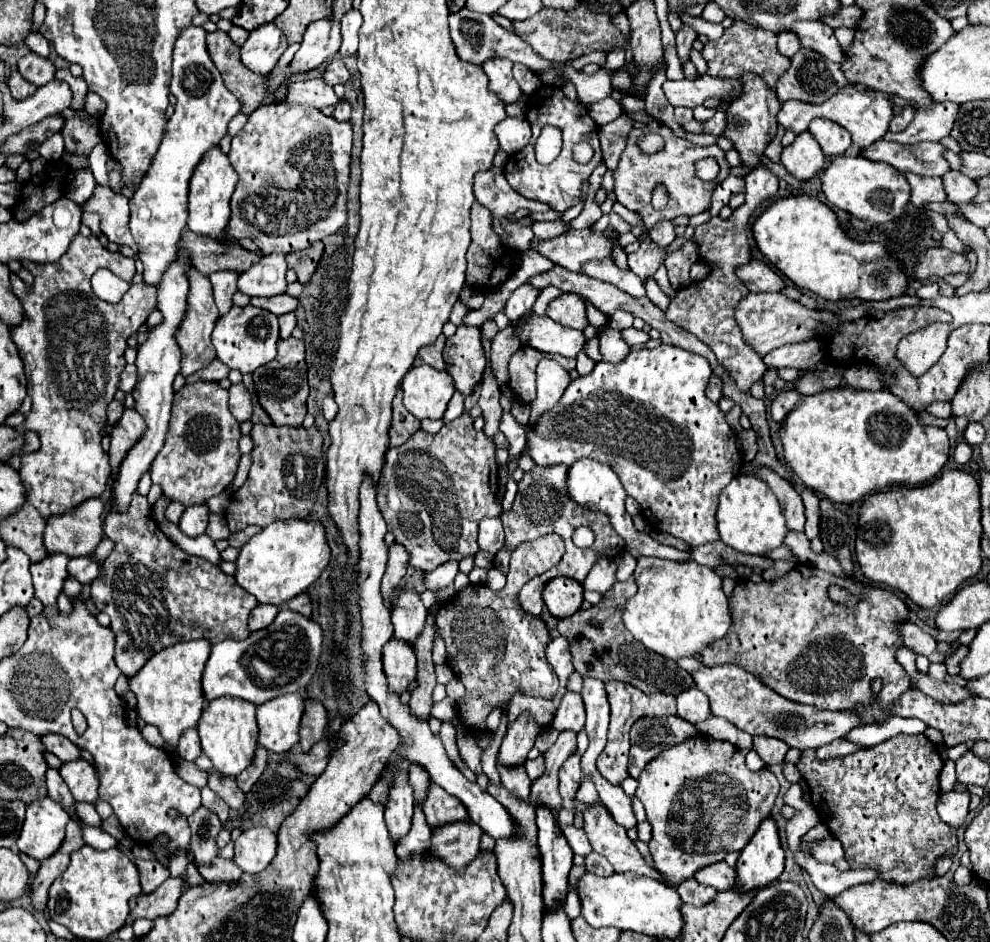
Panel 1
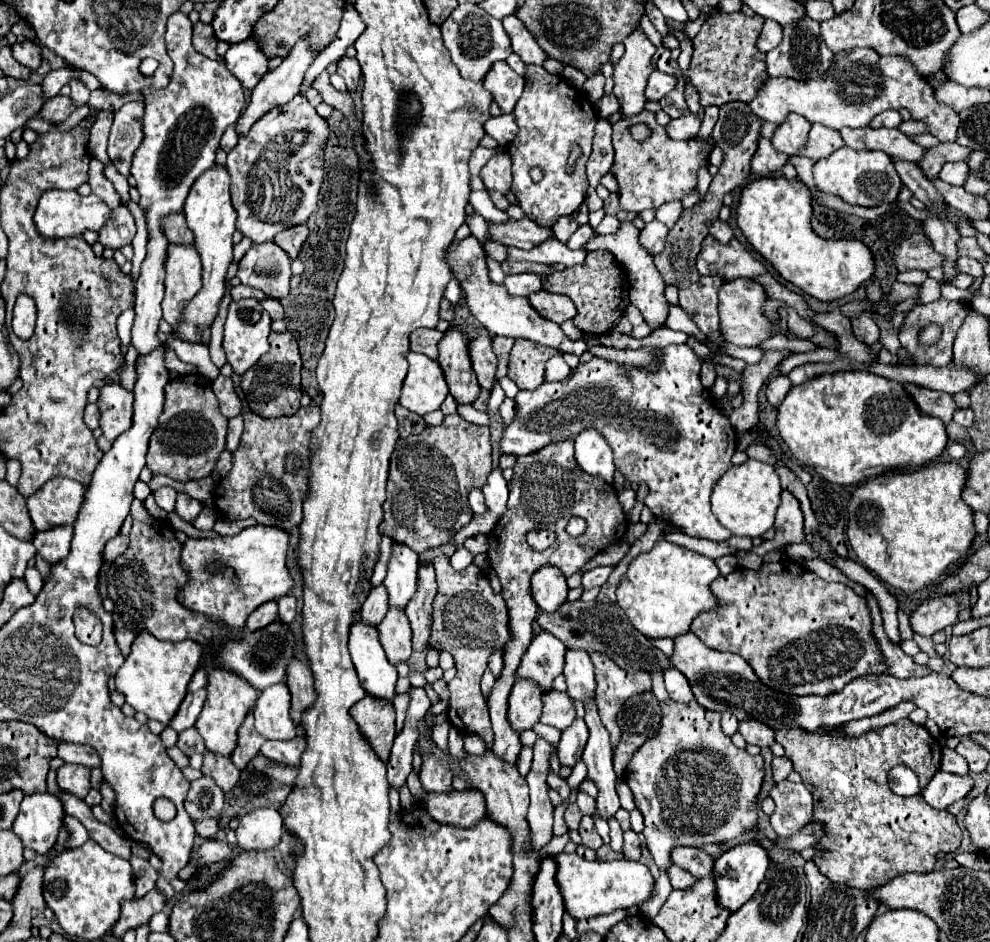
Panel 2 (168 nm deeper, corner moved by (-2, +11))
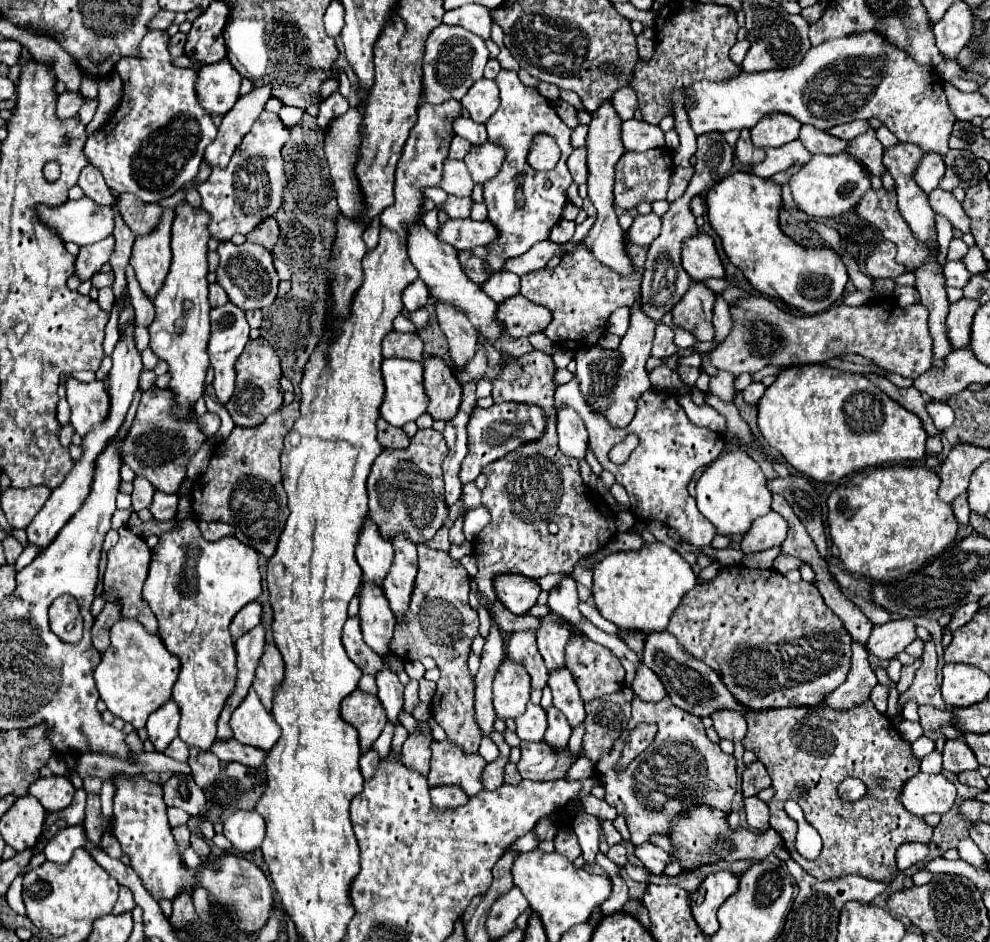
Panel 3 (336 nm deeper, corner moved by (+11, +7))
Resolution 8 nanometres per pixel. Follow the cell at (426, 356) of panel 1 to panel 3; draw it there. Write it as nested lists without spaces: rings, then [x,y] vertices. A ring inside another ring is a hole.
[[[390,332],[382,342],[382,354],[384,358],[408,358],[422,362],[422,350],[424,342],[418,334],[402,334],[402,332]]]

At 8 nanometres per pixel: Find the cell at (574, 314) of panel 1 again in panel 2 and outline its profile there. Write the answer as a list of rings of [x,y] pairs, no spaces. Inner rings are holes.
[[[541,290],[531,294],[527,300],[543,318],[553,320],[555,324],[563,324],[565,320],[571,320],[575,316],[575,304],[567,296]]]

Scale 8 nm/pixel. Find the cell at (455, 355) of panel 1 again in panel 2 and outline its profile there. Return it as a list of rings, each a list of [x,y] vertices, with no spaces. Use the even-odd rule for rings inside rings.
[[[447,330],[445,336],[439,342],[439,366],[445,374],[445,380],[449,384],[449,394],[455,398],[457,404],[473,404],[481,392],[475,372],[471,370],[469,350],[467,350],[469,338],[461,330]]]

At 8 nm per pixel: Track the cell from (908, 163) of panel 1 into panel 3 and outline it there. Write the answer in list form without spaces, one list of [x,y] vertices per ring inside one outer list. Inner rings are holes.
[[[802,126],[800,130],[800,140],[802,144],[806,144],[806,148],[810,148],[812,154],[840,154],[846,152],[848,148],[848,140],[836,138],[828,132],[822,132],[818,128],[810,128],[810,126]]]

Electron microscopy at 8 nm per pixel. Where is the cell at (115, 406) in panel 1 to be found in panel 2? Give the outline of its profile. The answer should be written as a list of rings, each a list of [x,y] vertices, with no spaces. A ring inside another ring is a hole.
[[[89,404],[89,406],[85,408],[83,422],[85,422],[87,428],[91,428],[91,430],[95,430],[95,428],[99,426],[99,408],[97,408],[97,404]]]

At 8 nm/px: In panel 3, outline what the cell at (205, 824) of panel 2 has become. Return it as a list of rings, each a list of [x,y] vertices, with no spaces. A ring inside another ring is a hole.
[[[168,808],[168,820],[170,820],[170,824],[176,828],[176,826],[180,826],[180,824],[188,824],[188,822],[190,822],[190,816],[188,816],[186,812],[178,810],[178,808]]]

